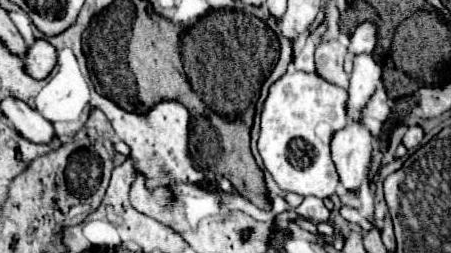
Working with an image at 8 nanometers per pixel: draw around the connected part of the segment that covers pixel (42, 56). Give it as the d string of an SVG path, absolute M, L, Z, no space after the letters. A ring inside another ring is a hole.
M35 39L33 45L27 49L23 63L27 75L31 75L33 79L43 79L57 63L57 51L47 39Z

